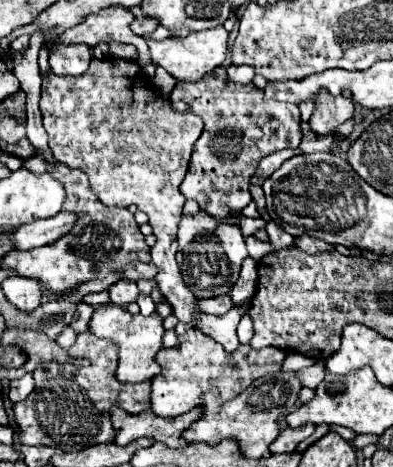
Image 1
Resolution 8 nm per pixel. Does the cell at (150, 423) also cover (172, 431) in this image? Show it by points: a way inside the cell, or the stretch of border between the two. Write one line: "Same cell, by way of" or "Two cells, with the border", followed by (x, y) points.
Same cell, by way of (161, 424)

